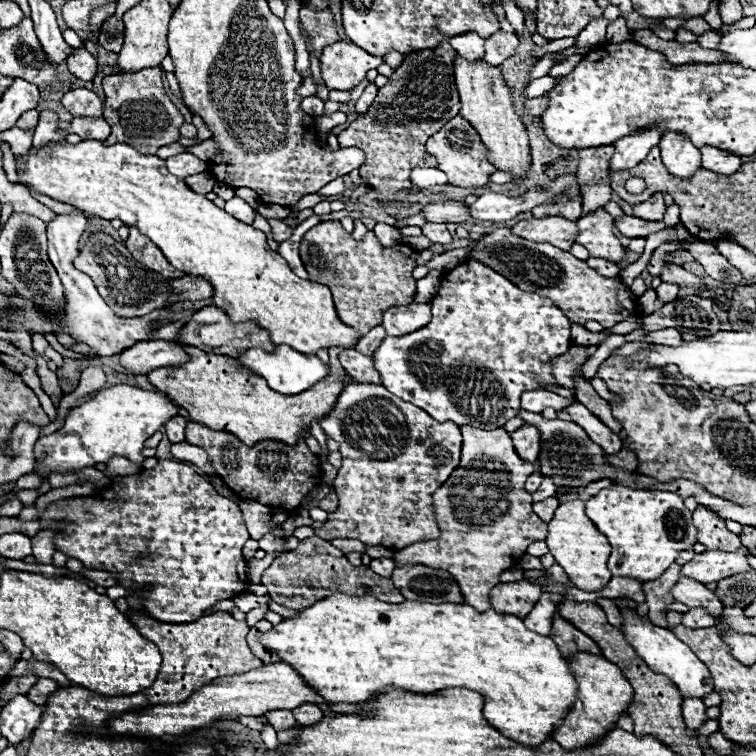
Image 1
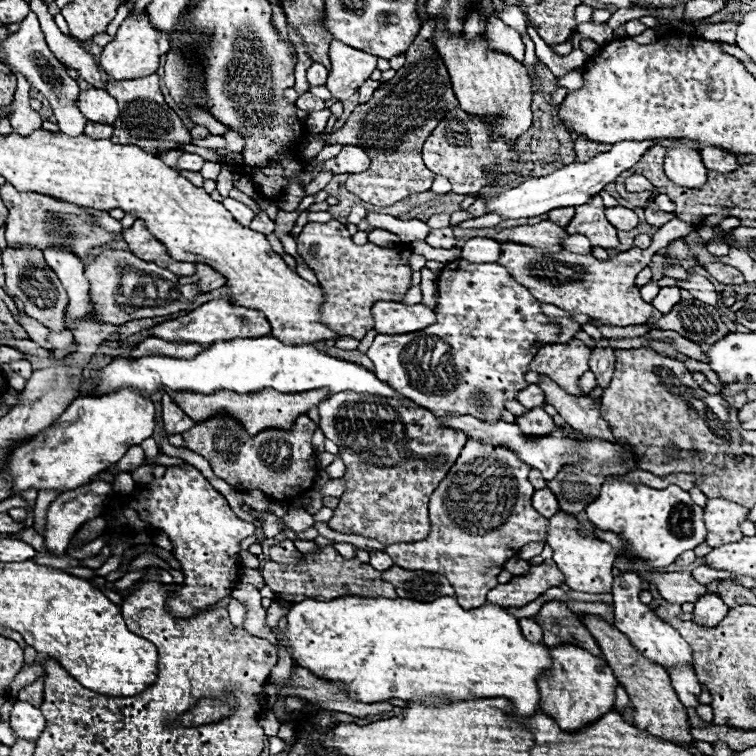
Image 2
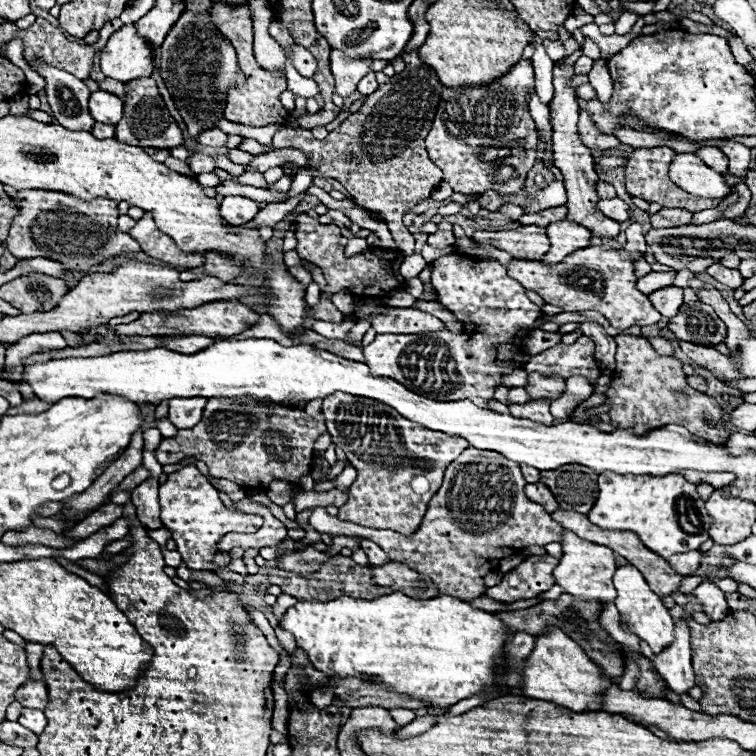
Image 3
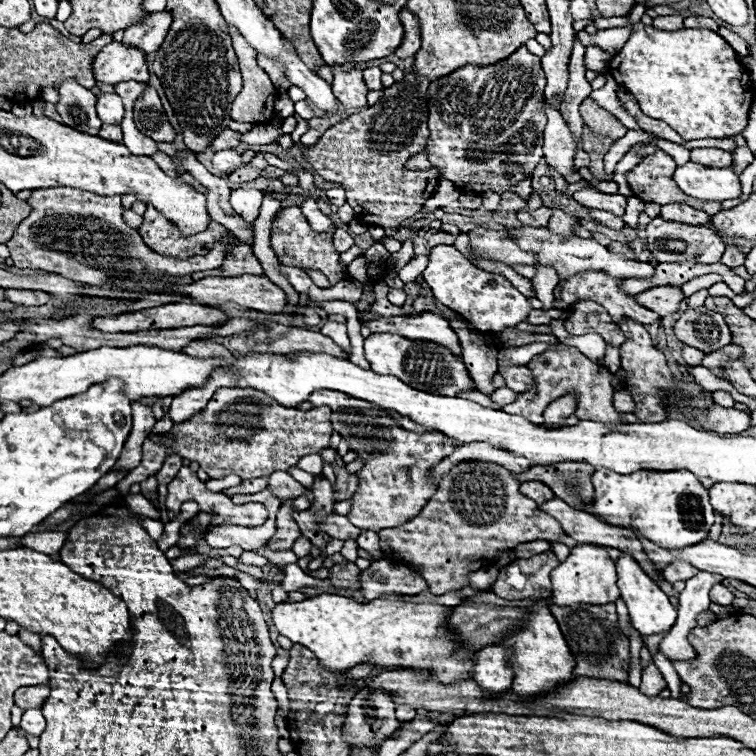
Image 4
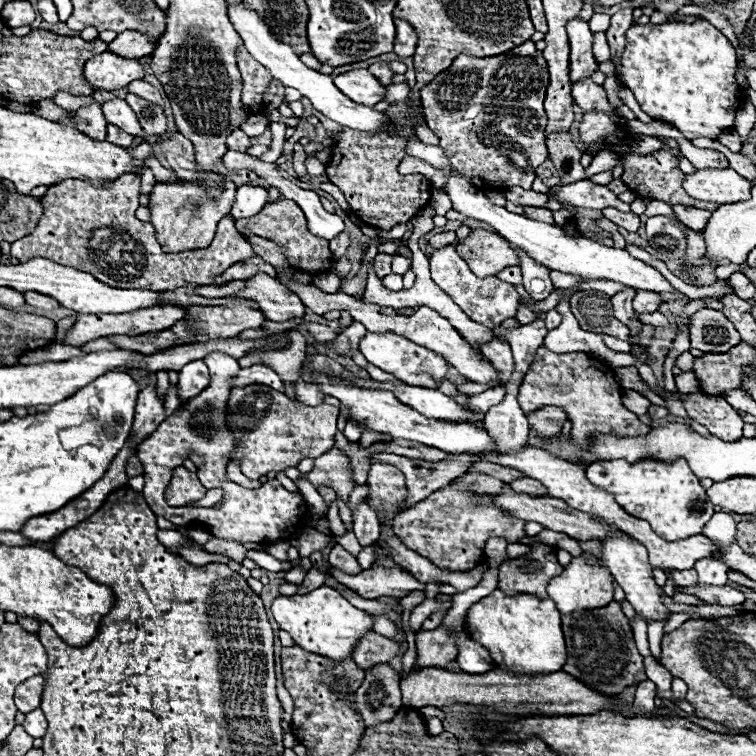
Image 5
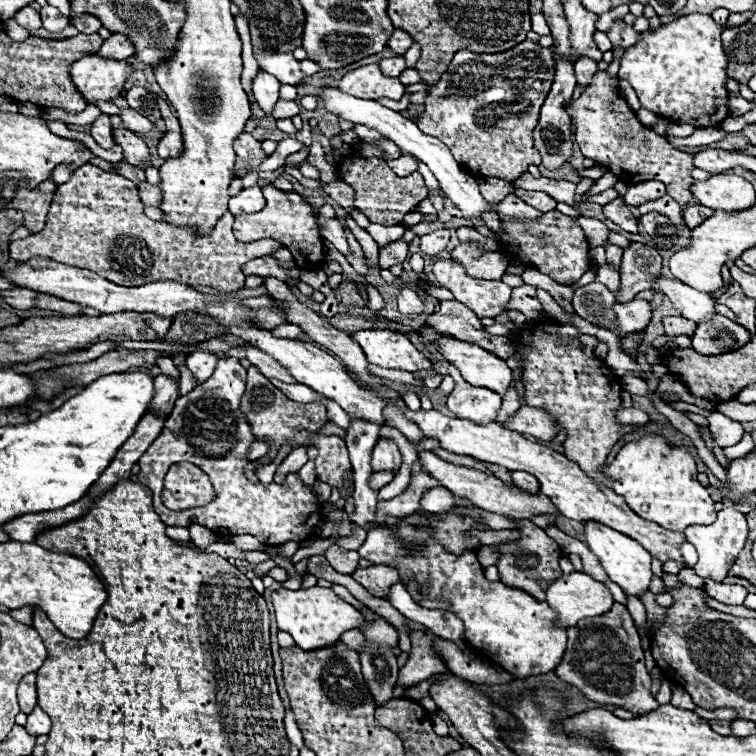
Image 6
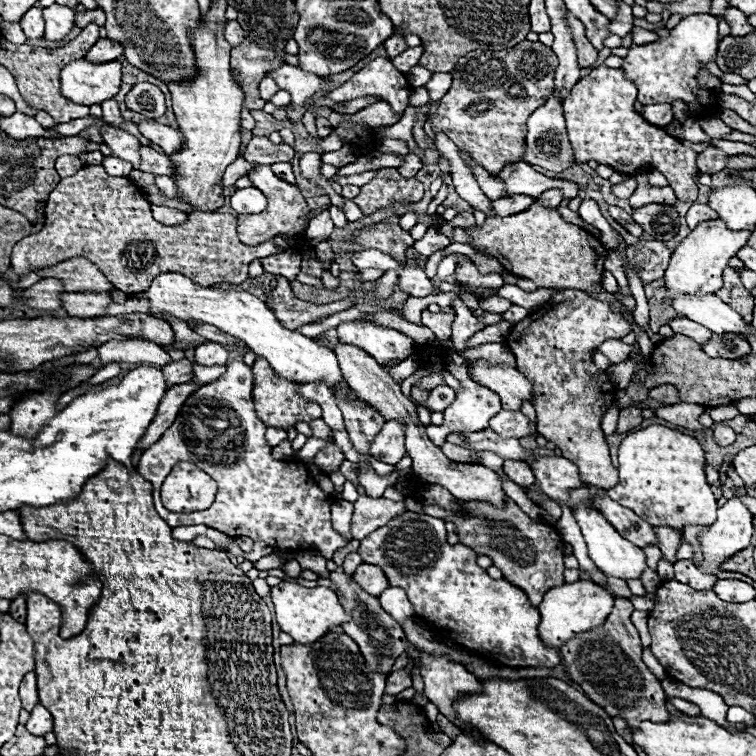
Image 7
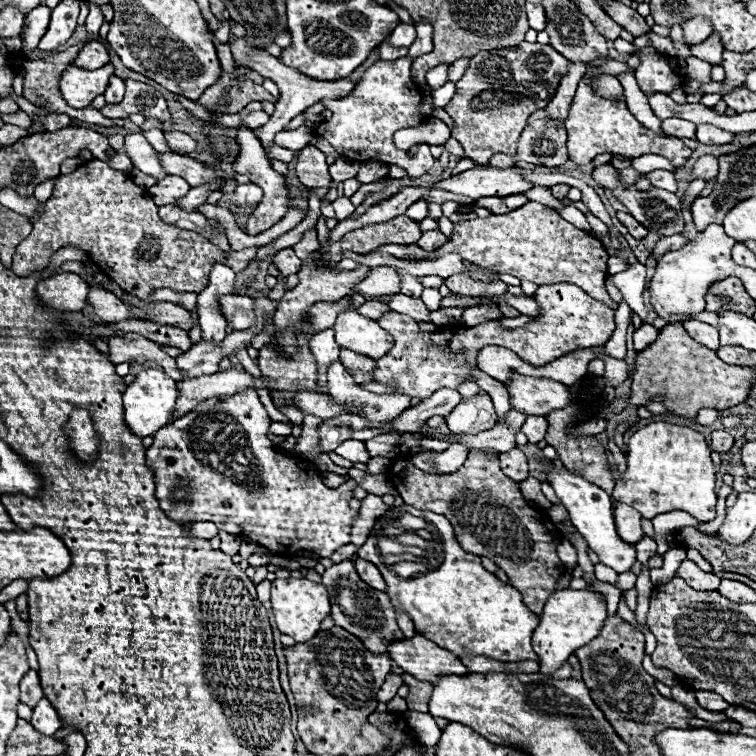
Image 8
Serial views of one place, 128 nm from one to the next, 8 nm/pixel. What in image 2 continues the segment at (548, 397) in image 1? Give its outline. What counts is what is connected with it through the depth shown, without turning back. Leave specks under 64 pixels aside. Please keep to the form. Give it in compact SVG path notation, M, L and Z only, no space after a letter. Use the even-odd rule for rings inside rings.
M530 384L530 388L524 388L522 392L518 392L516 400L526 408L542 408L546 404L544 402L544 392L536 384Z

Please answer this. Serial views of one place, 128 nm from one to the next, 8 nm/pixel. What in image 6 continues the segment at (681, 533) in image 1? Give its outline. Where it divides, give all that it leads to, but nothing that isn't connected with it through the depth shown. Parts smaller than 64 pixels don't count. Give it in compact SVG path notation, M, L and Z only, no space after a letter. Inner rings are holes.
M646 436L626 444L614 462L602 468L604 476L614 480L612 488L644 520L656 522L666 530L684 530L692 524L710 524L716 520L714 500L696 480L696 462L686 448L674 448L660 436Z

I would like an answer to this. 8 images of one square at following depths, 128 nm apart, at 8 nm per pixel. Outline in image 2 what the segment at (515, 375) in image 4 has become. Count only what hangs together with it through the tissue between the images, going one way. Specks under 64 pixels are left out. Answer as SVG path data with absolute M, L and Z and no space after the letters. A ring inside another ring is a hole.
M542 376L538 384L546 394L546 404L552 404L558 414L568 422L570 428L578 432L586 432L586 436L594 436L598 440L614 440L608 422L602 418L598 406L588 396L572 396L566 394L556 382Z

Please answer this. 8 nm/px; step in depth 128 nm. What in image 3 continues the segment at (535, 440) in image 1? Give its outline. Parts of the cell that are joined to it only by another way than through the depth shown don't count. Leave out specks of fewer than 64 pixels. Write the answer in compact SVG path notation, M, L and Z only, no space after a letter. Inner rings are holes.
M532 400L528 404L512 404L510 406L510 414L518 416L518 418L532 420L536 424L550 426L552 424L552 416L548 412L548 406L550 406L550 400Z

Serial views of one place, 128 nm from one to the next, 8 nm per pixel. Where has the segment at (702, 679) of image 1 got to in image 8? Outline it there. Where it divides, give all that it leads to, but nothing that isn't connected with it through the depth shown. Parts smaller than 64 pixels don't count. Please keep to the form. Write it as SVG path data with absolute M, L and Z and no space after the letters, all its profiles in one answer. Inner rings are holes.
M552 464L544 466L546 472L550 474L550 484L556 490L558 498L562 500L562 504L566 506L572 524L576 526L576 530L586 538L588 548L592 552L598 554L600 564L610 566L612 570L616 570L618 574L628 572L632 568L632 564L636 562L636 550L632 544L626 544L614 526L614 516L612 516L612 498L610 494L606 494L602 488L598 488L596 484L586 482L580 474L570 472L570 470L554 470Z

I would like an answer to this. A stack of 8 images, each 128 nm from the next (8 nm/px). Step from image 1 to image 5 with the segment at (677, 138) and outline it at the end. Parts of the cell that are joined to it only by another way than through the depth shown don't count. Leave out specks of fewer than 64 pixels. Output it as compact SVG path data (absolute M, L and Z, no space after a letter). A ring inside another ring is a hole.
M736 132L721 134L717 140L733 153L738 153L742 148L741 138ZM708 168L686 174L682 188L702 202L732 204L748 200L752 184L732 168Z

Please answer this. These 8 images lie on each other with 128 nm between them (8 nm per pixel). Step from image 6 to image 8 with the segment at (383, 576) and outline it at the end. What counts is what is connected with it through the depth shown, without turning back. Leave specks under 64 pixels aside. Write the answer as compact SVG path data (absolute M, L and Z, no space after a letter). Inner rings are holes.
M356 560L354 562L354 566L356 566L356 572L358 572L358 576L362 578L362 580L366 580L366 584L370 584L374 590L386 590L386 584L384 584L384 578L382 578L382 574L380 574L380 570L374 566L374 564L370 564L370 562L366 562L366 560Z

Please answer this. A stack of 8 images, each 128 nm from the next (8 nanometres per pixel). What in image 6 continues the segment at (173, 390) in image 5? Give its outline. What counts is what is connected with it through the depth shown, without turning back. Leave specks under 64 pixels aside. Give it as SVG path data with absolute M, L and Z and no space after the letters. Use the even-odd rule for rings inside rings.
M182 364L180 366L177 366L180 374L179 374L179 394L180 396L185 395L192 391L196 386L196 380L194 380L194 376L192 376L192 373L185 364Z

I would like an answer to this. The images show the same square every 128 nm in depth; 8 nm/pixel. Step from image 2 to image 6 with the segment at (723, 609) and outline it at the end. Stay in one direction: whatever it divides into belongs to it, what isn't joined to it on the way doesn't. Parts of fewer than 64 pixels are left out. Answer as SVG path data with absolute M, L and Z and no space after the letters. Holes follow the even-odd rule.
M704 580L704 590L710 598L728 604L728 606L740 606L744 604L746 598L746 588L738 584L724 584L724 582L714 582L714 580Z

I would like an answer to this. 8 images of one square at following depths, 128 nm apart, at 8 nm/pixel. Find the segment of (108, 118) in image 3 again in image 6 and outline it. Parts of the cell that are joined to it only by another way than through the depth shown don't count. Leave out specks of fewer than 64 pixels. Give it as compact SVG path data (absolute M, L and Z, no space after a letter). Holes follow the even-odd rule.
M122 108L118 116L120 116L120 120L122 120L122 126L124 126L126 130L130 130L130 132L136 132L136 134L144 132L144 134L148 134L148 132L152 132L152 128L154 128L154 124L152 124L150 120L146 120L142 114L134 112L132 108Z

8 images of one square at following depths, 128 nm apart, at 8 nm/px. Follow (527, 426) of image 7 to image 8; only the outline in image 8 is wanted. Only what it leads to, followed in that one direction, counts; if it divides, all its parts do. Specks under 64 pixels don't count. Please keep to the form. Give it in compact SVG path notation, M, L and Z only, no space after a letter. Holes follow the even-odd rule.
M510 410L506 412L504 416L504 422L496 422L494 428L486 430L486 432L480 432L480 434L474 434L474 436L466 436L466 434L454 434L450 438L444 438L440 434L434 434L432 438L436 440L446 440L450 444L462 444L462 446L468 446L468 448L494 448L498 452L508 452L510 448L516 446L516 432L520 432L520 426L524 424L526 416L516 412L516 410Z

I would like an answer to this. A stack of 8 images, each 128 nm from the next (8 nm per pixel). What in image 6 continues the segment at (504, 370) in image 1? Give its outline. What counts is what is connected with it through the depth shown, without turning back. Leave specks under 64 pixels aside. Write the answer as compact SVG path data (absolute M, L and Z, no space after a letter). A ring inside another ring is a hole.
M452 258L434 262L432 272L442 288L454 294L454 300L466 304L478 318L496 318L506 312L512 288L502 280L474 280ZM360 330L352 334L362 346L370 364L390 370L430 370L432 362L400 332L392 330Z

